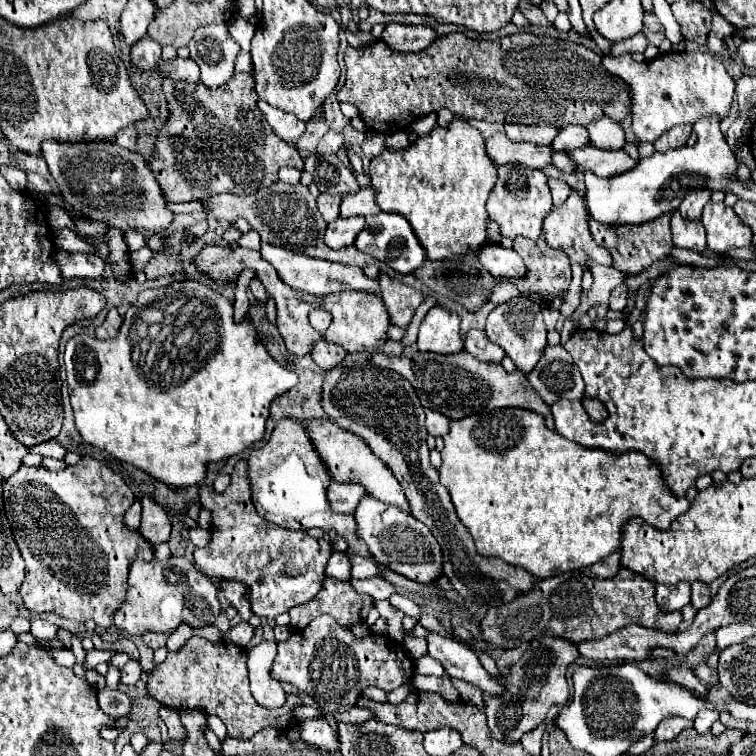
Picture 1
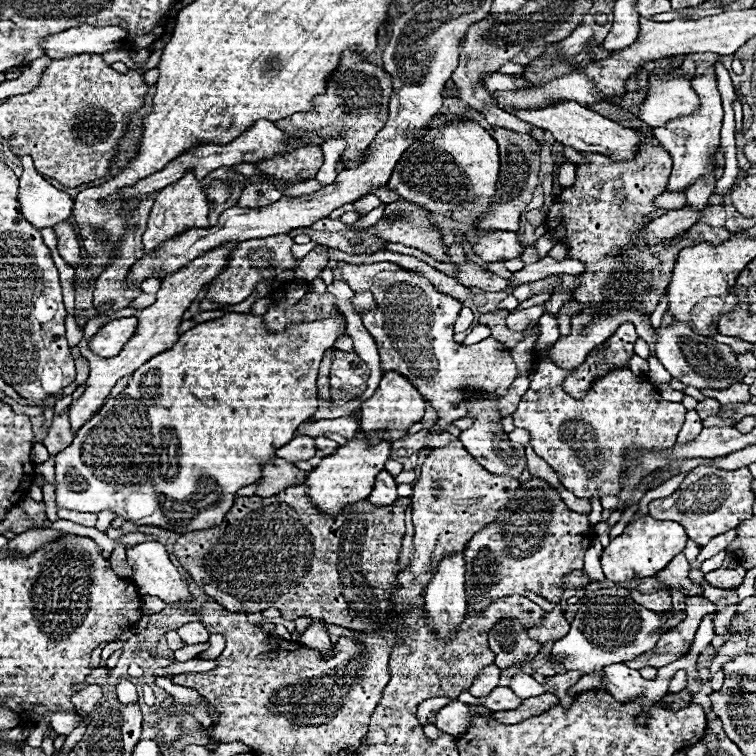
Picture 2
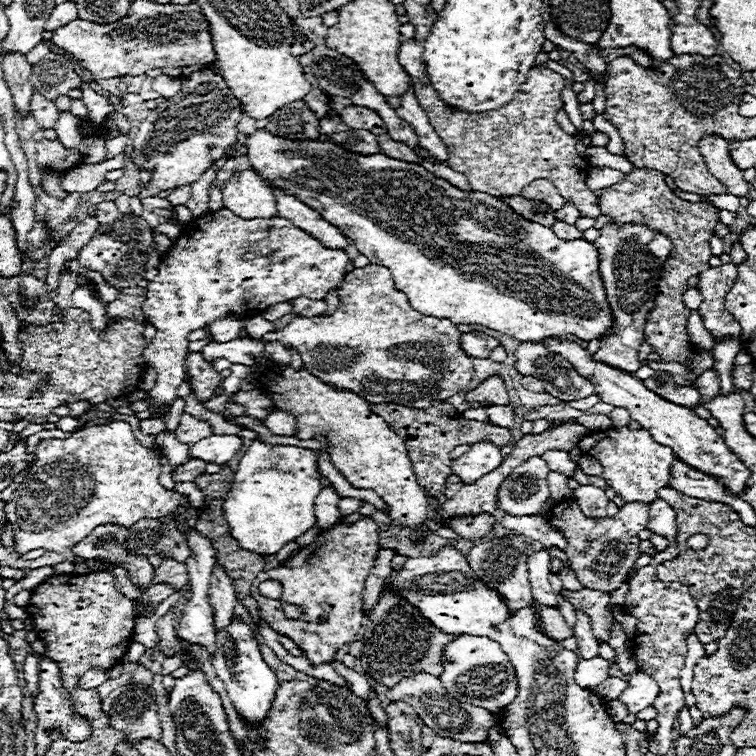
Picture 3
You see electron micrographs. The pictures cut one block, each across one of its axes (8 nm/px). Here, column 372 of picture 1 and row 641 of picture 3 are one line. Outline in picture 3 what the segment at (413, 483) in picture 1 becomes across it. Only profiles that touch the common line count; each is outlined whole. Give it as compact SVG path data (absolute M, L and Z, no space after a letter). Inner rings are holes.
M382 590L378 604L368 614L368 620L370 624L362 636L364 648L360 660L364 672L378 684L392 688L396 682L412 674L442 674L442 648L456 640L456 636L444 634L394 590Z

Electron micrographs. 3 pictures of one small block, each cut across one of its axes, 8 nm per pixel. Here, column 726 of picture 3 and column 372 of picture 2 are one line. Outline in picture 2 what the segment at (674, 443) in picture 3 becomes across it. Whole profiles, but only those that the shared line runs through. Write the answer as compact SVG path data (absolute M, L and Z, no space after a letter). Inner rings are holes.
M350 440L346 446L340 446L336 454L326 456L306 478L308 482L308 498L312 498L312 504L318 510L324 510L324 514L336 514L336 510L344 510L344 506L352 502L366 500L372 492L376 474L384 470L384 464L390 460L390 444L380 442L376 446L370 446L366 440Z

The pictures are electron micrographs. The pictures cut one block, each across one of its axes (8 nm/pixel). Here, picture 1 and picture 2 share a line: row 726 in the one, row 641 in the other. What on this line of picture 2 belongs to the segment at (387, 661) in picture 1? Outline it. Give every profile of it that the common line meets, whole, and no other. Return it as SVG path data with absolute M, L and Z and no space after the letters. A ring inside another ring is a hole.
M320 622L312 624L312 626L302 634L302 646L310 646L312 650L320 652L322 658L332 658L332 654L334 654L334 650L336 650L334 644L332 644L330 638L328 638L326 628L324 628Z

